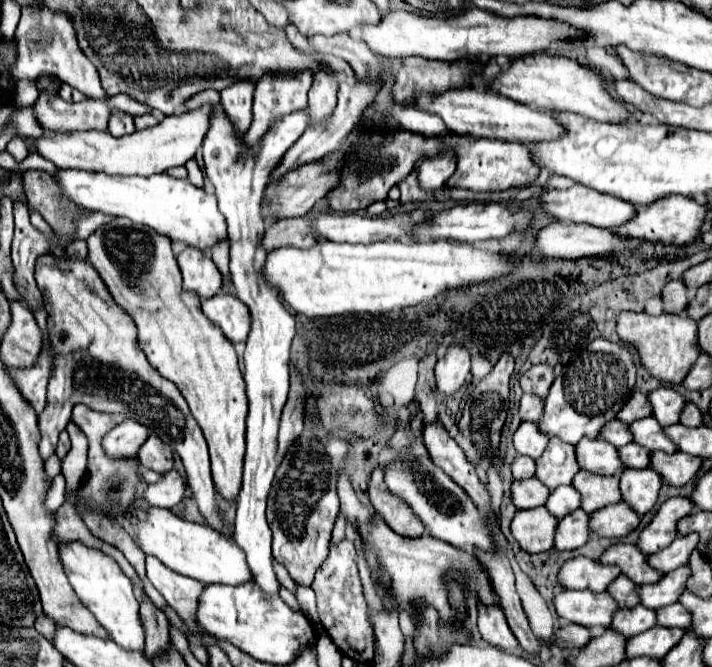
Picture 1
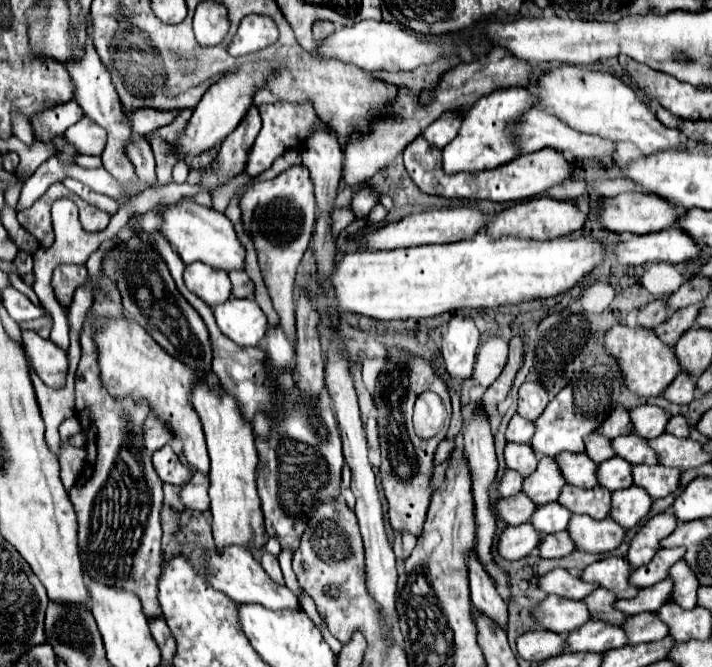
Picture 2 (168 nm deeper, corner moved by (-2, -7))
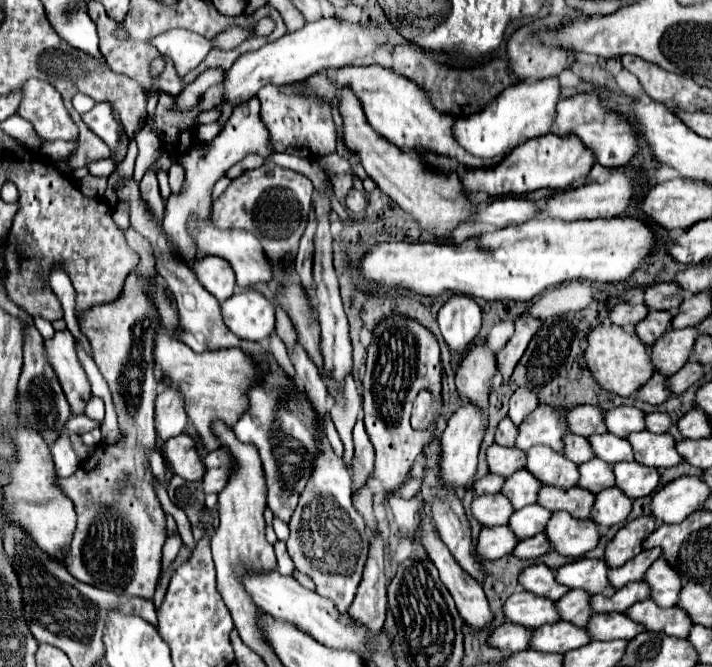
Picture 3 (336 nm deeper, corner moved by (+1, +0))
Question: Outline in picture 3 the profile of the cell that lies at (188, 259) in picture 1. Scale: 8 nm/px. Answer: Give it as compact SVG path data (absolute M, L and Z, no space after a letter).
M202 256L192 262L192 272L196 274L198 282L220 302L230 298L234 294L234 272L226 260L220 260L218 256Z

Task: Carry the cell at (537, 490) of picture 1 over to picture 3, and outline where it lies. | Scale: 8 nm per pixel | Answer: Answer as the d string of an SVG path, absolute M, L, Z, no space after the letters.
M492 494L474 498L472 512L482 526L500 526L508 524L510 516L514 514L514 506L504 494Z

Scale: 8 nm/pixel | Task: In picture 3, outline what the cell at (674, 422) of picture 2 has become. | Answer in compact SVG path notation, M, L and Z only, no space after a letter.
M652 412L652 414L646 414L646 422L648 422L648 430L652 432L668 432L668 428L672 426L672 420L666 412Z

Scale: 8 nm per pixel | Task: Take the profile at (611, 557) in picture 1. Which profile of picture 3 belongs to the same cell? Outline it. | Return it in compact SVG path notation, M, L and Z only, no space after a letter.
M580 558L556 570L556 580L568 588L582 588L590 594L614 596L616 588L608 582L608 564L602 558Z

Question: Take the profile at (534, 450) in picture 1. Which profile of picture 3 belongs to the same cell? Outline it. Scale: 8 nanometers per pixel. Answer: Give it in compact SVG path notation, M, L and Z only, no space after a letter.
M492 444L486 452L486 460L488 460L490 472L508 478L526 466L526 452L516 448L516 446L506 448L506 446Z

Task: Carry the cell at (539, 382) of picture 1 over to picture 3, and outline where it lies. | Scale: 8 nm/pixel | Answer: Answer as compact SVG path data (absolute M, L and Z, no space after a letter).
M518 388L510 398L510 412L508 416L518 426L522 420L538 406L538 396L530 388Z

